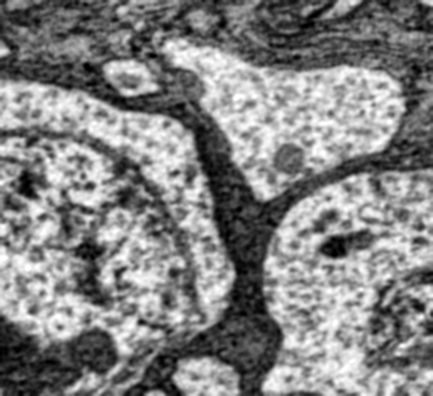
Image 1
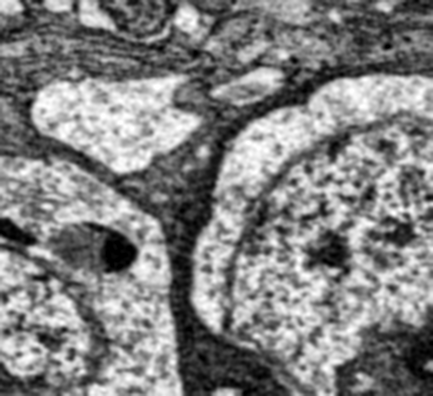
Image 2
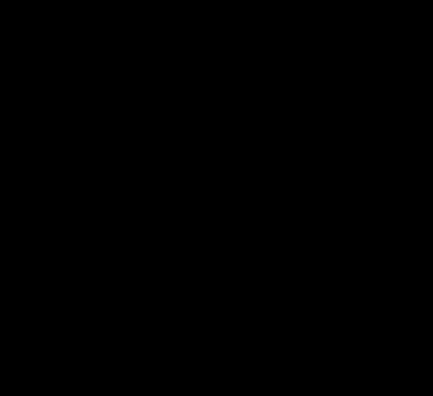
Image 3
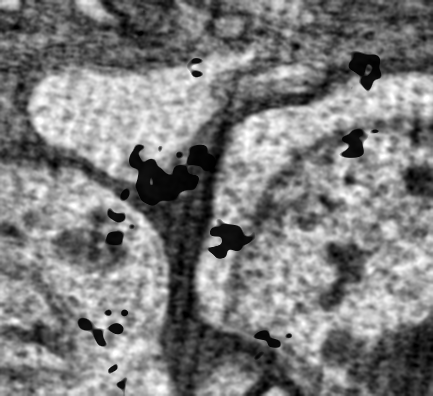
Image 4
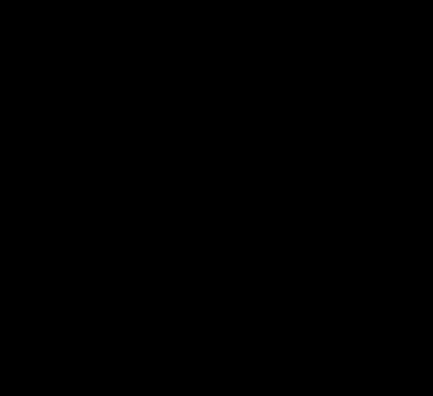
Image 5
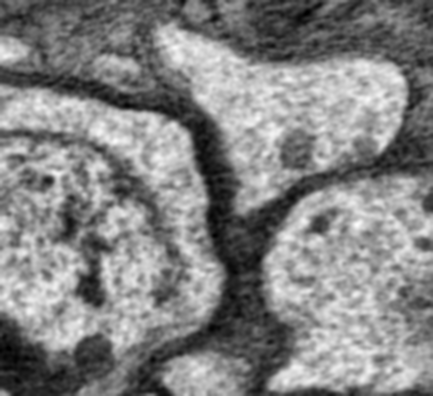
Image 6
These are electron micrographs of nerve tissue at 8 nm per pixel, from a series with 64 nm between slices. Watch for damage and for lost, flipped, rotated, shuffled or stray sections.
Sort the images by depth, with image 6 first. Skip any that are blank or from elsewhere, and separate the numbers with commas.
6, 1, 4, 2

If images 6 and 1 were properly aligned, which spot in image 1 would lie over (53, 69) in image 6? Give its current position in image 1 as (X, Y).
(50, 67)

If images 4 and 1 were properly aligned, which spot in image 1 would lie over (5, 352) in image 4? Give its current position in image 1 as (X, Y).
(428, 349)

